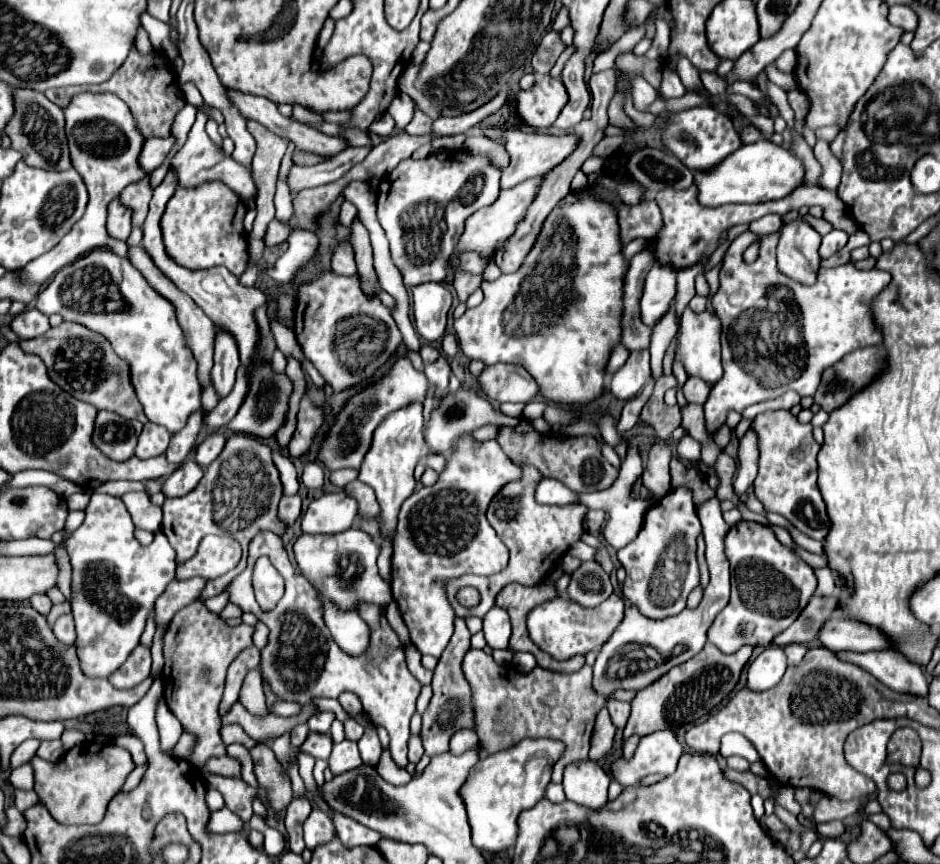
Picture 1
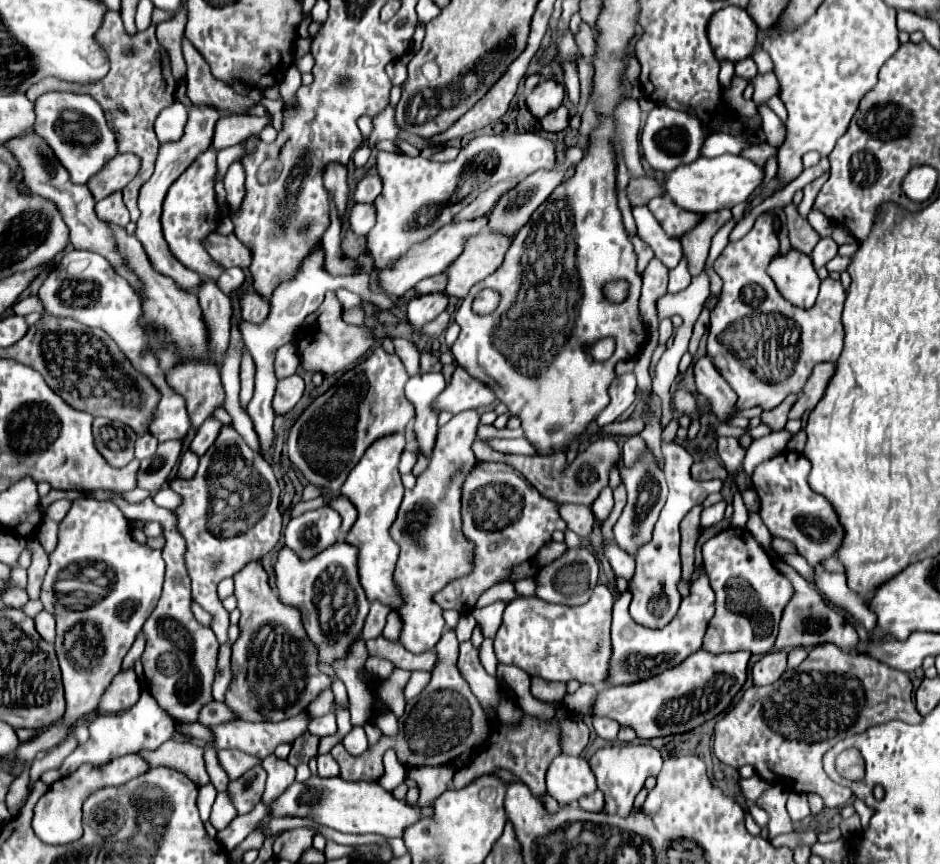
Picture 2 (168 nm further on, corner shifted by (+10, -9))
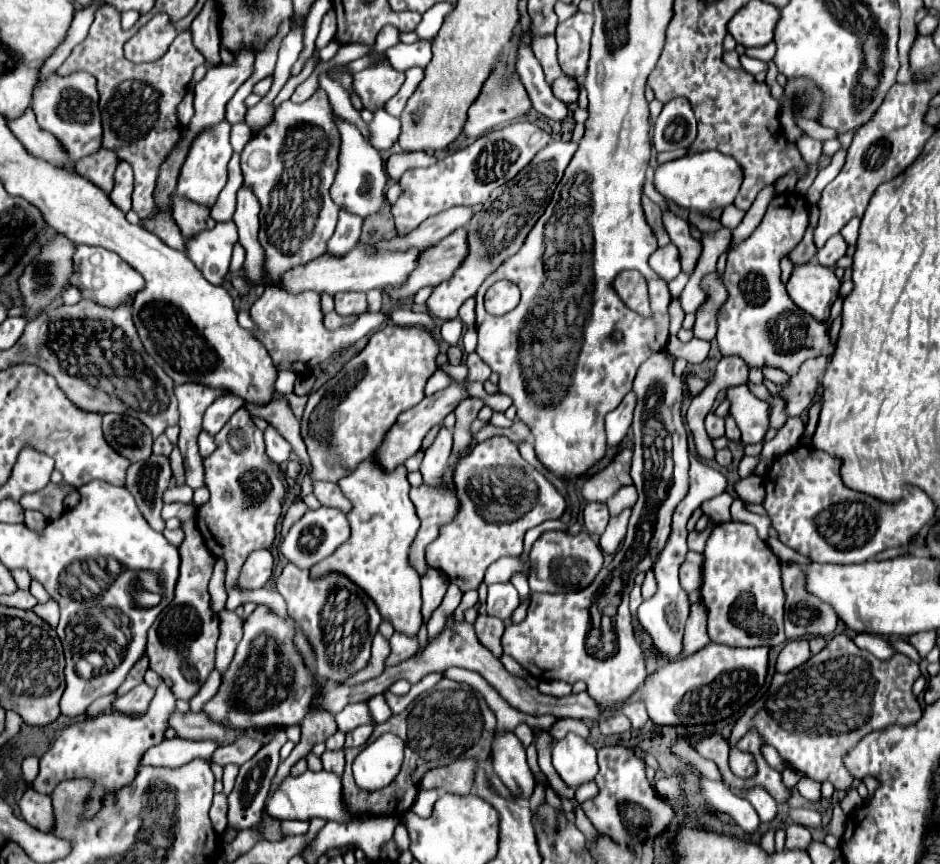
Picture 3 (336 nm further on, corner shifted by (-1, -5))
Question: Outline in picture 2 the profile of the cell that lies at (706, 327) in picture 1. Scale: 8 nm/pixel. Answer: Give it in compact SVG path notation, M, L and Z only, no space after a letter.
M707 356L699 358L695 362L695 384L701 396L707 398L711 404L711 412L721 420L729 422L733 414L737 414L737 394L731 390L731 386L725 382L725 378L717 372L717 368L709 362Z

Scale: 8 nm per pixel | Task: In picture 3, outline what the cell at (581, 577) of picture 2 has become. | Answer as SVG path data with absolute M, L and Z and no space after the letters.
M582 530L578 536L568 536L566 532L544 532L530 550L532 572L528 576L532 592L552 592L566 594L570 590L582 590L590 586L596 574L602 570L604 552L592 540L592 536Z

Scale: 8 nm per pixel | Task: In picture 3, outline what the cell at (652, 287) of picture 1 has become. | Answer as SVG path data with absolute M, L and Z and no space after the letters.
M668 244L664 248L658 248L650 256L650 268L666 282L672 282L682 270L680 270L680 258L678 248L674 244Z

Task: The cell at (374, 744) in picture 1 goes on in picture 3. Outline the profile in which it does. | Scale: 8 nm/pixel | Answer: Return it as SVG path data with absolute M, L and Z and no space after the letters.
M368 724L368 726L354 728L352 732L346 734L346 746L348 746L348 748L350 748L350 746L364 746L364 744L368 742L370 734L372 734L372 726L370 726L370 724Z

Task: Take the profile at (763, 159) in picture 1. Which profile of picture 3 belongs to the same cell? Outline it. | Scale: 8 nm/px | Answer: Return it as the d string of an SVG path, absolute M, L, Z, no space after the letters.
M718 150L696 152L672 162L660 164L654 174L654 184L664 198L674 200L682 208L698 210L698 212L710 212L714 208L730 206L736 194L740 192L742 180L744 180L744 174L740 170L740 164L732 156L720 154Z

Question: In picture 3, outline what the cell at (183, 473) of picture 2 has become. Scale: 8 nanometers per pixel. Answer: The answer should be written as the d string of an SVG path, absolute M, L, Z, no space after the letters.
M202 432L202 434L198 436L198 448L200 448L200 456L202 456L202 458L208 458L208 456L216 450L214 438L212 438L208 432Z

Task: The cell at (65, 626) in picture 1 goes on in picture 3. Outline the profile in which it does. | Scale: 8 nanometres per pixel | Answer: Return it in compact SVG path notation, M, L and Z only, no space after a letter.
M48 600L44 604L36 604L34 606L34 612L44 620L48 622L52 628L58 626L58 618L60 618L60 610L58 610L58 604L54 600Z

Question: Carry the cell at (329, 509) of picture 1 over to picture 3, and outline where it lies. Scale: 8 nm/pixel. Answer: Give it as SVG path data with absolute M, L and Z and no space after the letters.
M318 508L318 510L308 510L292 528L290 532L284 536L284 540L280 542L280 552L284 554L284 558L292 564L296 564L298 568L312 568L314 564L318 564L320 560L328 558L346 538L350 536L350 526L348 526L348 518L346 514L342 514L336 508Z

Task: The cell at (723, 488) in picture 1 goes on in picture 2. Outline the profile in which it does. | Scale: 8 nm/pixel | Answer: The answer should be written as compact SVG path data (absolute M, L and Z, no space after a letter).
M721 500L721 502L717 502L717 504L709 506L709 508L705 508L705 510L701 512L701 530L709 528L709 526L713 526L713 524L717 524L717 522L721 522L725 508L727 508L725 500Z

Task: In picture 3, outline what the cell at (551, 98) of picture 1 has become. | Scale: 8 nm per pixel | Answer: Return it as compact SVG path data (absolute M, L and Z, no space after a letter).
M560 76L554 84L552 84L552 92L558 100L566 102L566 104L572 104L578 100L578 84L576 80L568 78L568 76Z

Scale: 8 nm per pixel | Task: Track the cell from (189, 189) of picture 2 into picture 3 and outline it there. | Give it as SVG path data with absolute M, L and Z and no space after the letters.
M222 122L210 130L204 130L190 146L188 158L180 170L178 176L178 186L176 186L176 194L180 198L188 198L196 204L208 206L212 208L218 200L218 194L222 192L224 184L226 184L226 164L232 156L232 146L230 146L230 124Z

